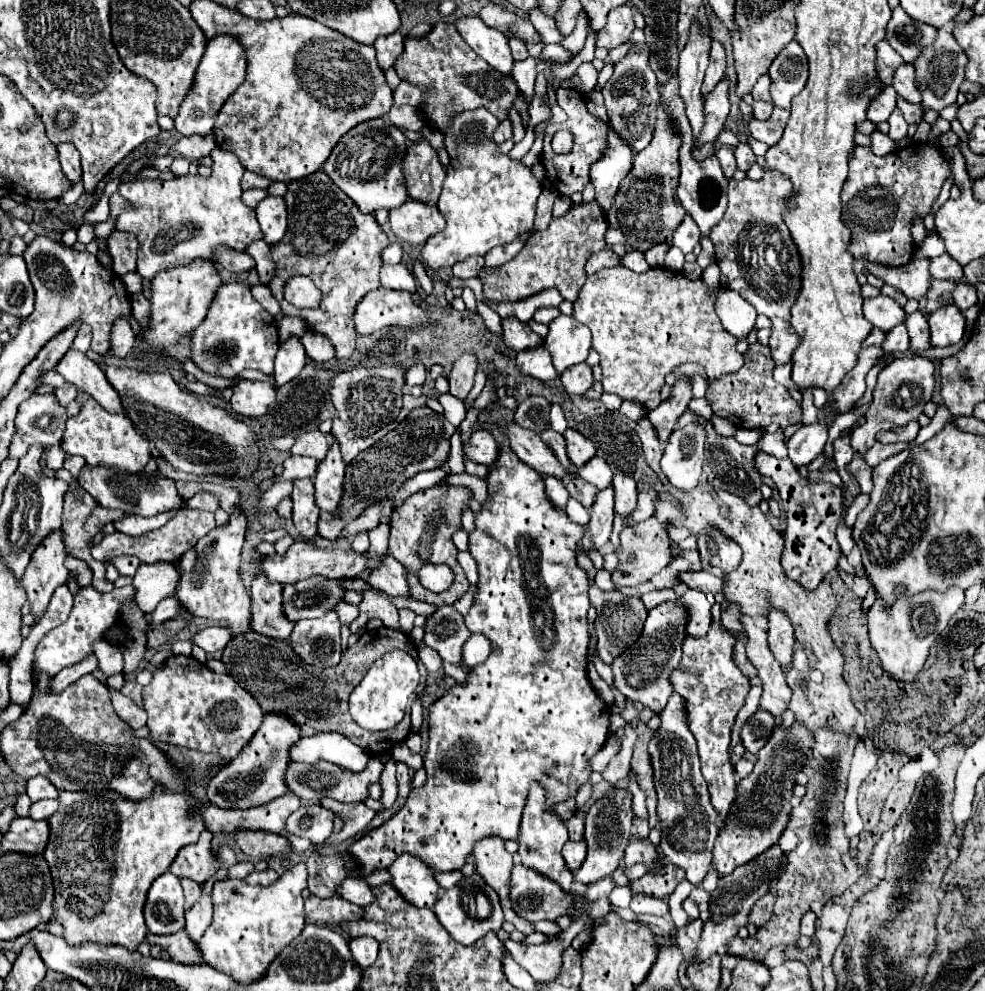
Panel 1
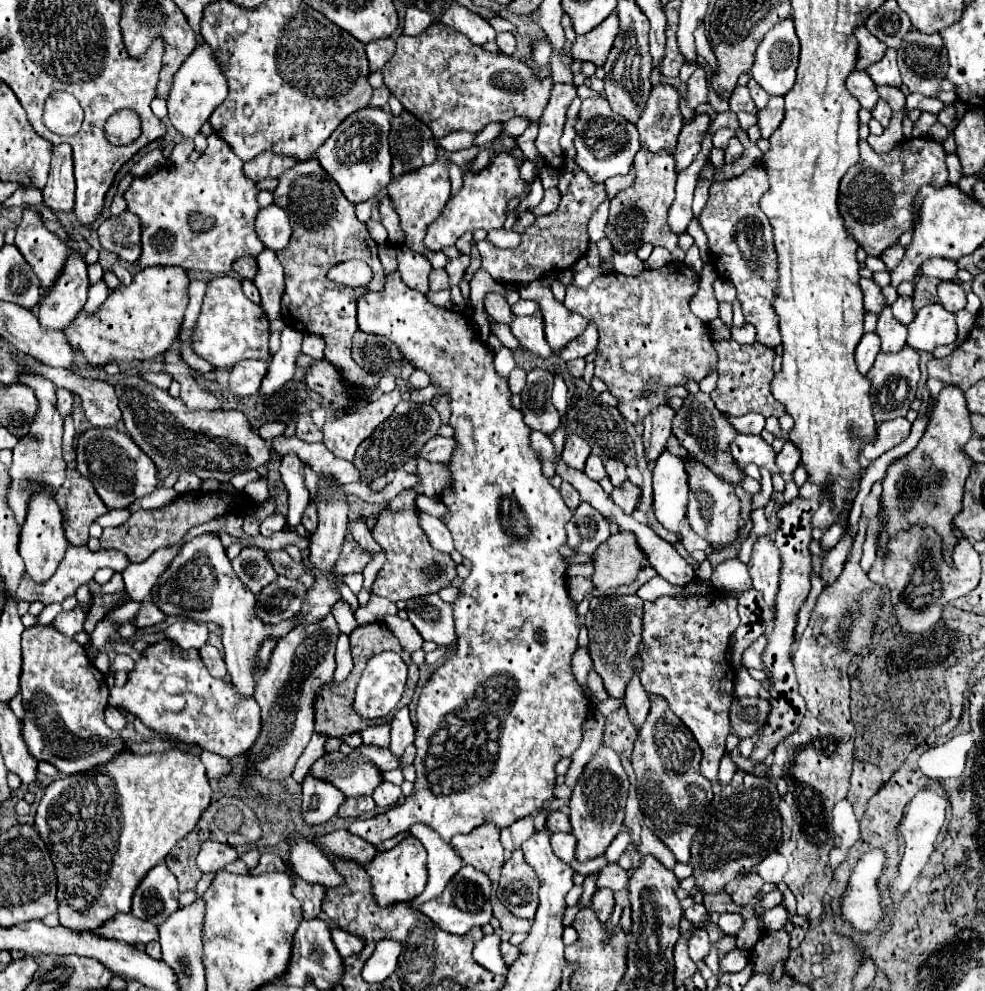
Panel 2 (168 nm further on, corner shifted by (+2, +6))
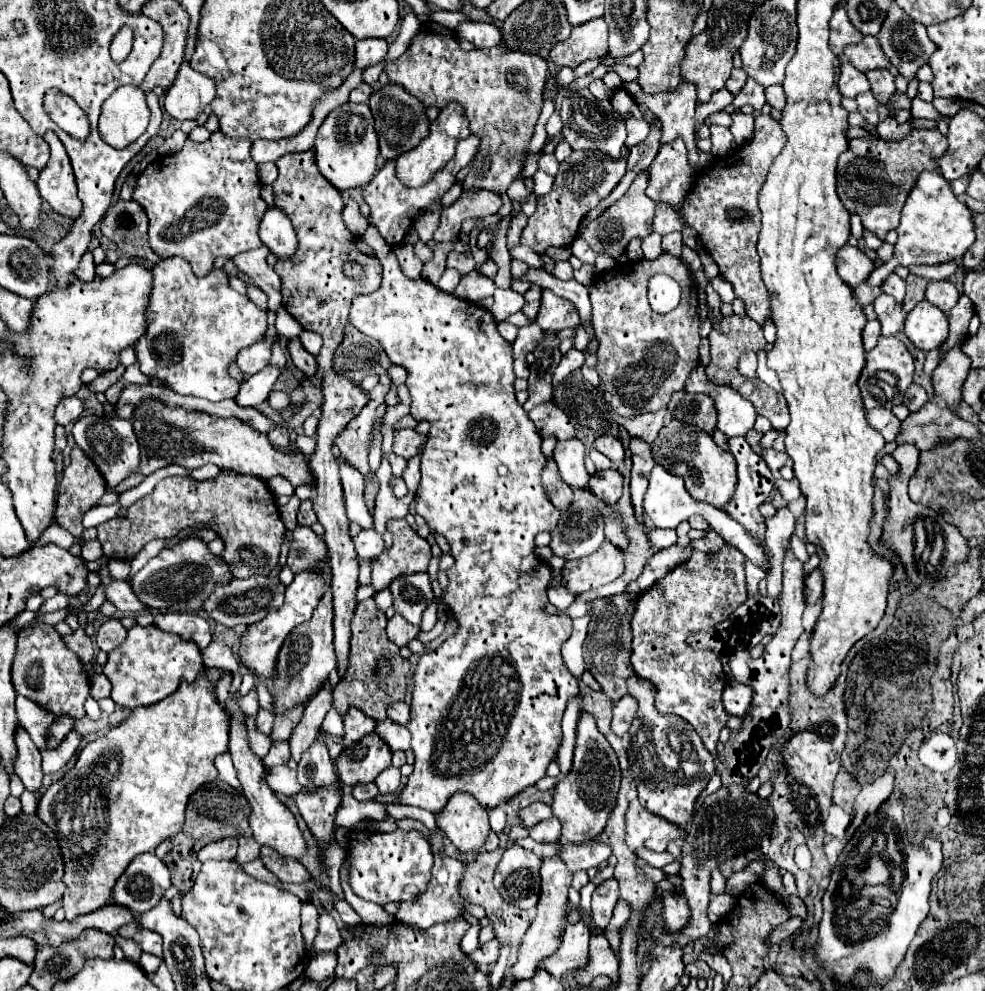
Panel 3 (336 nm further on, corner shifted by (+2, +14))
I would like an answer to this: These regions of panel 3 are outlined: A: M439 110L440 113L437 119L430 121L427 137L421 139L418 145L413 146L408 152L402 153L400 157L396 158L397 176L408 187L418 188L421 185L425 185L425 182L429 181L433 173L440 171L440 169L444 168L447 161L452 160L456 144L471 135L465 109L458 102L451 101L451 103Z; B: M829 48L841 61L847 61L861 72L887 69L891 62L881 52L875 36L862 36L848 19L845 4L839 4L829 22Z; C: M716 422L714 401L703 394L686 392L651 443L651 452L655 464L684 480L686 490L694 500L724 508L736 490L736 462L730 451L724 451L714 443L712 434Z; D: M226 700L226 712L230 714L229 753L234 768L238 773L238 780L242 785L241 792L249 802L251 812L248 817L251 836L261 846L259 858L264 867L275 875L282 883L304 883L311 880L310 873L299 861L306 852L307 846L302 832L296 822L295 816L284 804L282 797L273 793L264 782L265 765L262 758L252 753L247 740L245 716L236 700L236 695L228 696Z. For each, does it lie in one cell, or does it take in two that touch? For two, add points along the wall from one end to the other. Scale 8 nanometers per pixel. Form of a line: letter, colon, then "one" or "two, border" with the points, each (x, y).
A: one
B: two, border (863, 36), (855, 44), (847, 44), (843, 48), (844, 60)
C: two, border (669, 417), (678, 417), (693, 423), (703, 428), (711, 436)
D: two, border (261, 846), (266, 845), (274, 848), (278, 852), (295, 857), (298, 860)

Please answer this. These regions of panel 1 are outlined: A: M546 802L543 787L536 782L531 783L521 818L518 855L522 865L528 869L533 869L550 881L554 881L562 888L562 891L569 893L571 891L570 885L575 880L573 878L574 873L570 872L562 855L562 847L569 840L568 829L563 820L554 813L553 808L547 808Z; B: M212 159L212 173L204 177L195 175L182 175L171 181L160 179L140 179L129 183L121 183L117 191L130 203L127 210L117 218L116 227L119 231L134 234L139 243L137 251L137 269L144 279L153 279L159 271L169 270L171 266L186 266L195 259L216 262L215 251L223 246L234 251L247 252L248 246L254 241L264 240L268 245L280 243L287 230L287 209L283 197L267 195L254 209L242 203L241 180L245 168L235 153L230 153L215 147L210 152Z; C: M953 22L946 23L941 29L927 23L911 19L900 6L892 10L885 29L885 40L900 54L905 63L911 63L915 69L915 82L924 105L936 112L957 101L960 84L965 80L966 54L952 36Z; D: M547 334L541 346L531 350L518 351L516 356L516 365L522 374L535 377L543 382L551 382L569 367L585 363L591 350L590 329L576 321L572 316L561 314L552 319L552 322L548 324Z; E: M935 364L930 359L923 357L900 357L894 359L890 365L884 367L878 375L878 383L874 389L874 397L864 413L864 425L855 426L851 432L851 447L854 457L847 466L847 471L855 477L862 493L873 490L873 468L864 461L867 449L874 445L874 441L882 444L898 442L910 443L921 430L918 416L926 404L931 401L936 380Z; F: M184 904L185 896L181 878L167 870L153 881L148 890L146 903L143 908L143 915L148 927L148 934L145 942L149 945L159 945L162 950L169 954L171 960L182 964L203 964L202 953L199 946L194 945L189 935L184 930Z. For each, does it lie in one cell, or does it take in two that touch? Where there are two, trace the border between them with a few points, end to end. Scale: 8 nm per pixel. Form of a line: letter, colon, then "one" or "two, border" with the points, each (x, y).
A: one
B: two, border (255, 208), (255, 217), (263, 239)
C: two, border (938, 29), (933, 41), (917, 55), (913, 64)
D: two, border (543, 342), (544, 348), (550, 354), (554, 368), (560, 374)
E: two, border (917, 420), (909, 420), (905, 424), (881, 430), (876, 435), (877, 440)
F: two, border (182, 930), (169, 934), (148, 932)

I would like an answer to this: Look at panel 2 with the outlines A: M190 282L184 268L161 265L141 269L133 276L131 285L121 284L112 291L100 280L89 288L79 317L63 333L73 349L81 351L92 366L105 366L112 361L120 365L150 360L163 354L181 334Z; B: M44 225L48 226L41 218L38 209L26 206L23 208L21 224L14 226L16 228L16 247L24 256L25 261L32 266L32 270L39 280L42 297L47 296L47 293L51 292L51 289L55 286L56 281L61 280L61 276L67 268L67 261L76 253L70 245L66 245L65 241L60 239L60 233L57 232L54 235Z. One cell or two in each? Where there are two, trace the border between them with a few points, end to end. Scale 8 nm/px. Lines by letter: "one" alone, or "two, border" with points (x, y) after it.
A: two, border (111, 291), (99, 308), (92, 314), (87, 314), (82, 310)
B: one

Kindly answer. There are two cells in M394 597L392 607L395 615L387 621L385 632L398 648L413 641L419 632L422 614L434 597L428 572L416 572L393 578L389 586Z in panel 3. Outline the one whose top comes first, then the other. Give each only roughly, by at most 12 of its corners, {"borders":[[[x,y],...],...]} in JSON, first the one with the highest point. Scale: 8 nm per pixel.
{"borders":[[[428,572],[393,578],[392,607],[419,626],[434,597]],[[395,614],[385,632],[398,648],[413,641],[421,630]]]}

